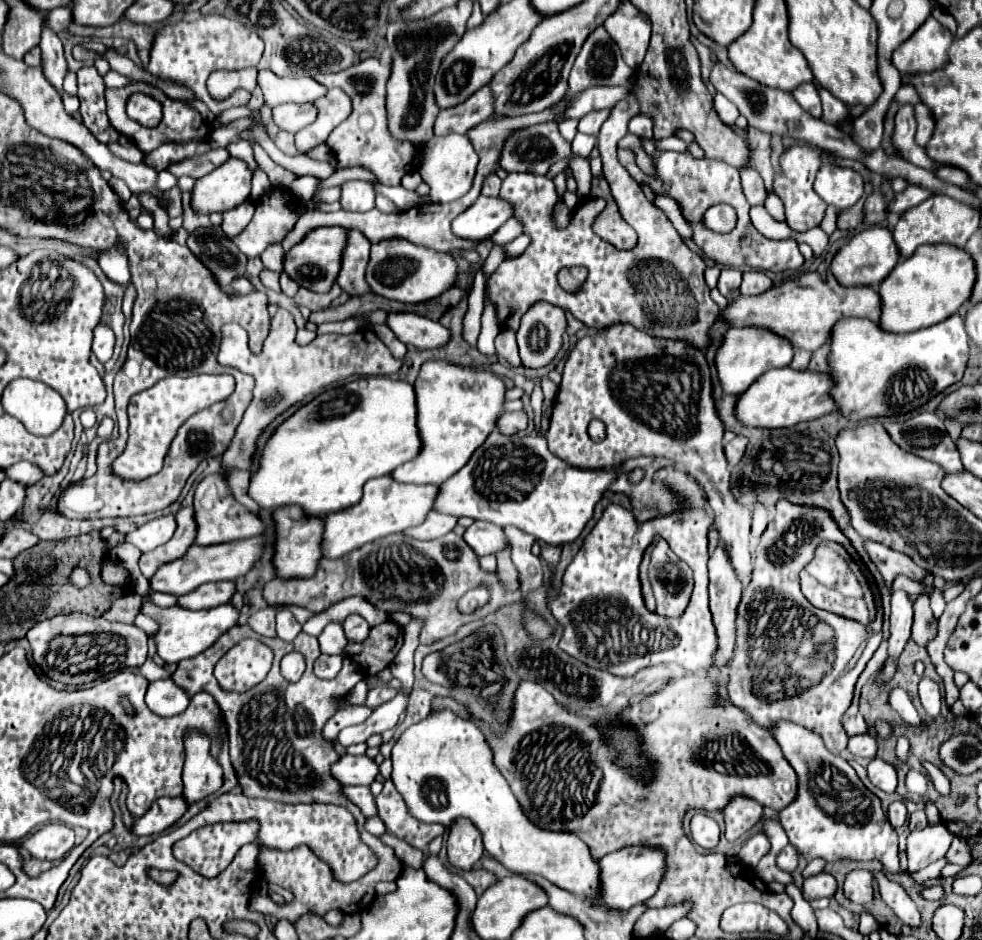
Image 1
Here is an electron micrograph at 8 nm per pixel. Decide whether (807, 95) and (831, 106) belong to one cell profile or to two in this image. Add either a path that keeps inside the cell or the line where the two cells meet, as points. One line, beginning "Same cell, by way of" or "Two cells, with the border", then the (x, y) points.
Two cells, with the border (817, 86), (817, 91), (819, 92), (819, 97), (822, 103), (822, 119)

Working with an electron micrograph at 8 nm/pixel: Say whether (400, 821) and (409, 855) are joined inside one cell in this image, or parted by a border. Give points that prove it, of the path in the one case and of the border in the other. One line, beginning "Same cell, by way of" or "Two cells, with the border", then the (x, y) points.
Two cells, with the border (387, 832), (425, 853)

